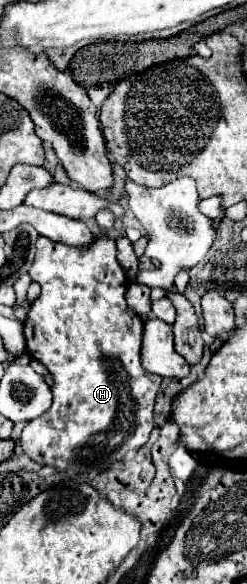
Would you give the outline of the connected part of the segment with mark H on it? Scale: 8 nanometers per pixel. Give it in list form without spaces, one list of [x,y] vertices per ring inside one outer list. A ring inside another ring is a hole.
[[[40,236],[30,276],[42,286],[42,294],[32,304],[28,320],[24,322],[26,350],[52,374],[54,404],[46,414],[24,426],[20,446],[34,462],[44,462],[56,468],[56,472],[68,468],[78,474],[108,470],[116,460],[122,460],[126,452],[146,444],[154,428],[152,410],[162,382],[160,376],[148,374],[140,364],[144,324],[126,304],[128,278],[116,260],[116,242],[112,238],[98,238],[92,246],[74,248]]]

